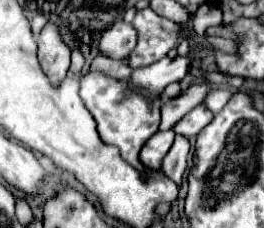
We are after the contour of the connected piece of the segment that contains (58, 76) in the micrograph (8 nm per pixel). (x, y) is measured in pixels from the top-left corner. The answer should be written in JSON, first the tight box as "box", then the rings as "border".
{"box":[37,22,71,86],"border":[[[53,22],[45,24],[45,28],[41,30],[41,34],[37,38],[37,44],[39,44],[41,68],[49,76],[49,80],[57,86],[69,70],[71,50],[69,50],[69,46],[65,46],[59,28],[53,26]]]}

